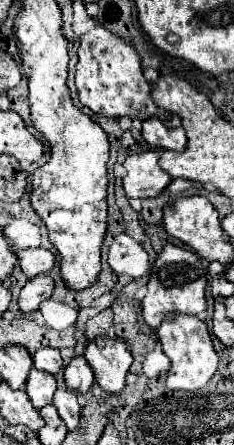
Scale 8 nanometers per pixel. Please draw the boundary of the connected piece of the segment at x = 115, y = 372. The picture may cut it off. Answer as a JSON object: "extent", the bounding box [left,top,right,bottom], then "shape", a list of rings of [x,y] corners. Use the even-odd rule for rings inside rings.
{"extent":[85,336,133,392],"shape":[[[99,336],[85,348],[85,358],[93,368],[97,384],[105,392],[121,392],[129,366],[133,362],[131,350],[121,338]]]}

